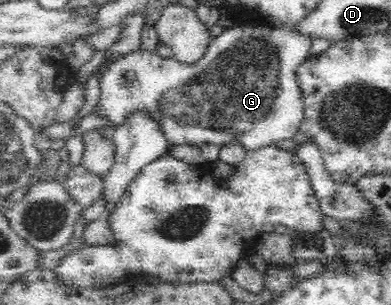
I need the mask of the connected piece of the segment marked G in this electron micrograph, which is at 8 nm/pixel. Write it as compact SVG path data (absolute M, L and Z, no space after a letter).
M240 24L238 27L224 29L222 34L213 38L210 46L208 46L206 56L202 56L202 60L198 60L196 64L184 64L174 60L172 57L164 58L156 50L150 49L129 53L126 58L114 62L112 66L108 65L108 70L106 69L102 78L100 78L100 100L98 100L98 104L94 108L94 114L100 116L102 120L108 120L112 124L112 129L116 131L123 125L126 125L129 118L135 113L146 113L148 117L154 118L156 125L158 125L158 131L164 134L164 139L166 139L167 144L170 146L192 146L192 148L198 147L198 149L202 149L205 145L216 145L222 148L230 143L238 143L248 152L256 151L258 148L269 145L276 145L280 140L294 138L305 122L306 99L304 99L304 89L300 85L300 79L298 79L298 68L308 60L311 42L310 38L298 34L291 28L280 28L266 24L258 26Z

